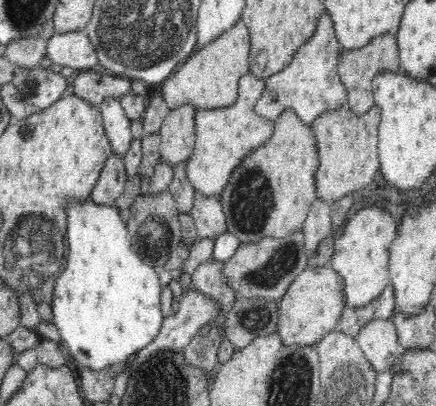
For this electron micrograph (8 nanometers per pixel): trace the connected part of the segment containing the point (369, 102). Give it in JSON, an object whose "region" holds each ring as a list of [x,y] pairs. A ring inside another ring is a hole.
{"region":[[[388,32],[374,37],[368,45],[364,45],[356,51],[342,49],[339,59],[337,73],[347,89],[346,105],[354,112],[354,115],[364,115],[375,105],[372,81],[376,77],[376,73],[378,71],[396,71],[400,68],[396,32]]]}

